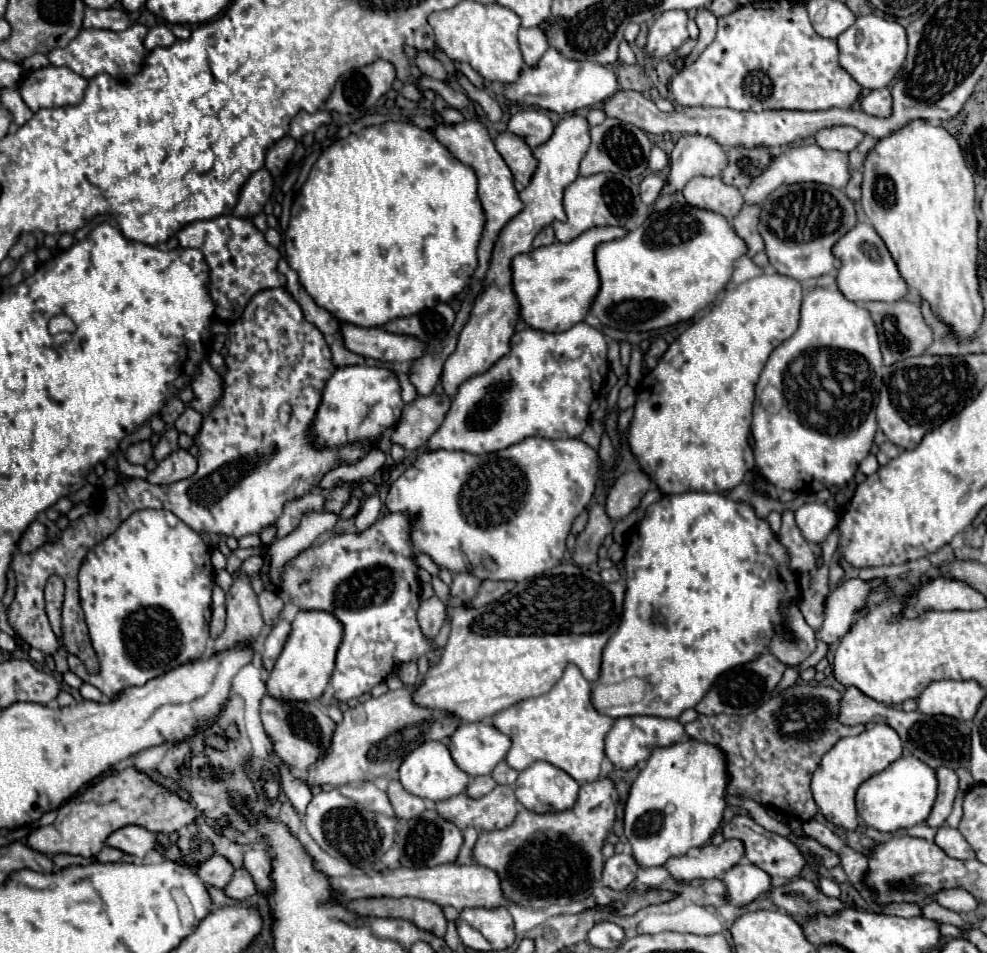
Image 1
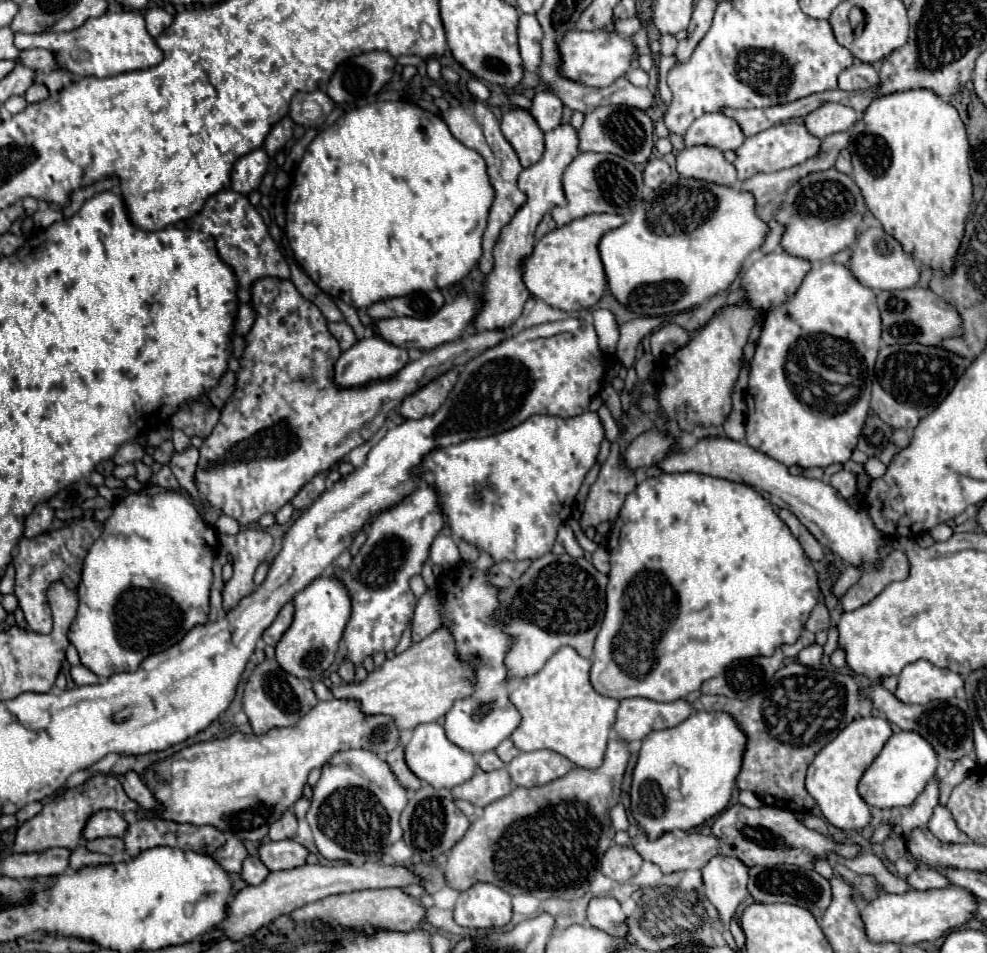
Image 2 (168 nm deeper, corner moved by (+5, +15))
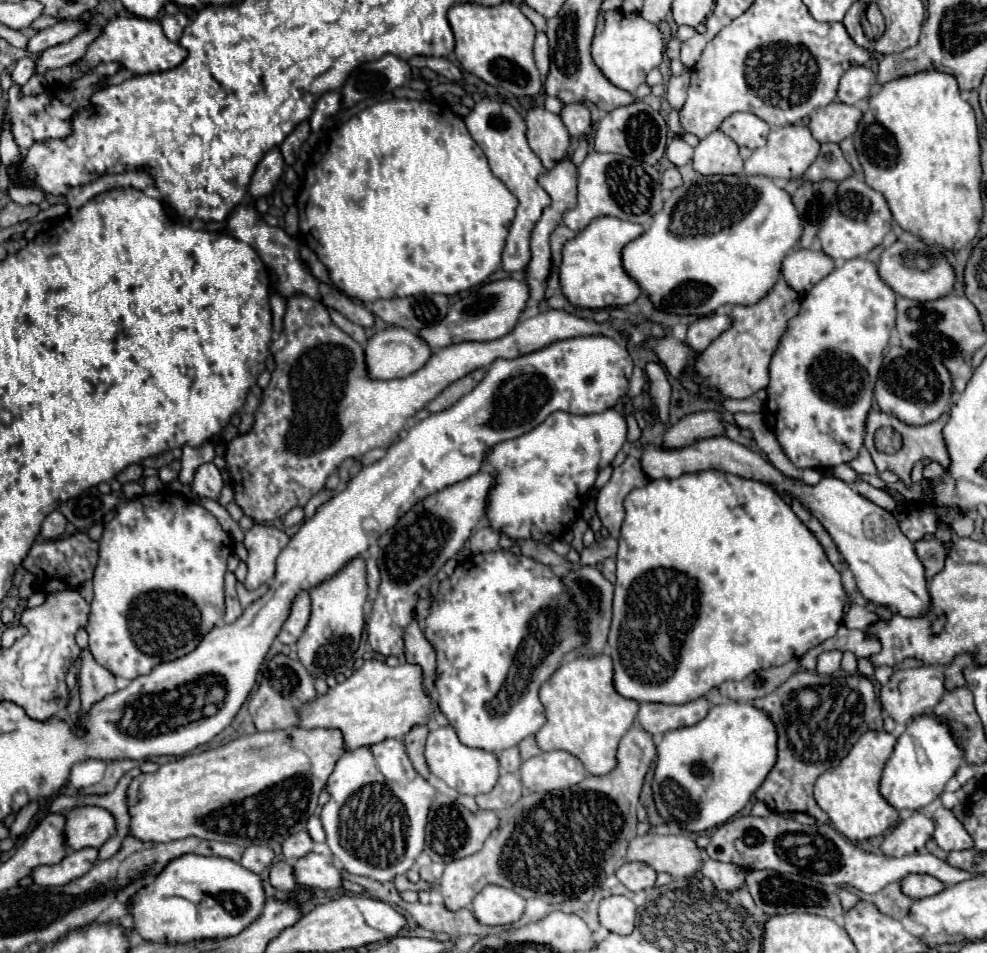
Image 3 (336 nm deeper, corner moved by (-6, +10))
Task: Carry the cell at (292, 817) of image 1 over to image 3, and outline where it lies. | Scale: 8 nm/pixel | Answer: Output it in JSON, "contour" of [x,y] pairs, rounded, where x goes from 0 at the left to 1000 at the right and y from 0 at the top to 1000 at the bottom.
{"contour":[[[306,871],[306,873],[296,875],[296,879],[292,879],[292,881],[286,886],[286,894],[288,894],[290,902],[302,902],[302,900],[306,900],[308,896],[314,896],[314,894],[316,894],[316,888],[318,888],[316,879],[312,877],[310,871]]]}

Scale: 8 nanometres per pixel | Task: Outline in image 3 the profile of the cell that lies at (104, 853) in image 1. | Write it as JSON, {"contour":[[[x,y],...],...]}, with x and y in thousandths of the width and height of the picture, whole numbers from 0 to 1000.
{"contour":[[[113,877],[103,890],[101,890],[101,902],[107,902],[111,898],[116,898],[124,888],[124,879],[122,877]]]}

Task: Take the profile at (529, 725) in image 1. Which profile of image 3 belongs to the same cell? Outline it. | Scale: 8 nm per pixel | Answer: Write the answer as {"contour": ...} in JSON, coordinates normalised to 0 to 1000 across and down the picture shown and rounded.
{"contour":[[[606,686],[606,688],[598,688],[598,690],[578,690],[578,693],[573,693],[561,705],[561,709],[547,722],[547,737],[553,743],[553,753],[555,756],[547,764],[547,768],[543,770],[545,783],[551,789],[573,787],[573,789],[586,793],[588,800],[592,802],[592,806],[598,812],[602,812],[602,814],[610,814],[610,812],[620,810],[624,806],[626,779],[640,764],[640,760],[644,756],[644,749],[646,749],[646,737],[624,728],[620,711],[622,711],[622,707],[620,707],[620,690],[616,690],[614,686]]]}

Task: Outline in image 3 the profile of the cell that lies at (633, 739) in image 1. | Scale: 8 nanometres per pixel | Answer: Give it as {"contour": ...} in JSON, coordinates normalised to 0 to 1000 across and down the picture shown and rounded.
{"contour":[[[705,732],[695,739],[661,739],[652,737],[646,745],[648,762],[659,770],[673,770],[677,766],[703,762],[717,749],[717,735]]]}

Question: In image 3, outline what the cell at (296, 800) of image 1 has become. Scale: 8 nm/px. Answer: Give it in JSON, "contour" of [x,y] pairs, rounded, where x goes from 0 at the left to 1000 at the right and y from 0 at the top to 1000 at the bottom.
{"contour":[[[322,856],[312,858],[312,875],[318,884],[328,884],[330,881],[330,875],[328,875],[328,869],[326,869],[326,863],[324,863]]]}

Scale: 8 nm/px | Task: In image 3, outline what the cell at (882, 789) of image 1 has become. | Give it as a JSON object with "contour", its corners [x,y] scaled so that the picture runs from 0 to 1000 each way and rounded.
{"contour":[[[934,749],[932,753],[926,753],[910,774],[904,793],[896,804],[892,831],[908,850],[930,850],[954,833],[958,821],[969,812],[975,800],[977,789],[969,783],[969,774],[965,774],[960,760],[946,749]]]}

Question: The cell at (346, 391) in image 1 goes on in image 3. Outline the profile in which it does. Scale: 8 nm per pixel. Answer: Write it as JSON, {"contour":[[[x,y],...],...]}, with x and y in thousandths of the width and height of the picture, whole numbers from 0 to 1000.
{"contour":[[[391,344],[387,348],[381,348],[373,361],[371,361],[371,382],[373,382],[373,390],[377,397],[383,399],[395,399],[395,397],[409,397],[417,390],[421,390],[426,384],[430,384],[430,380],[434,380],[434,376],[438,374],[436,363],[424,353],[417,350],[411,344]]]}

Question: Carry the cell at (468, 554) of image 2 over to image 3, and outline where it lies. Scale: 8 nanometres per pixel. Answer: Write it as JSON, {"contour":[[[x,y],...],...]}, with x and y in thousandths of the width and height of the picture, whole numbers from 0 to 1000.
{"contour":[[[488,548],[486,554],[476,562],[476,577],[480,581],[498,579],[505,575],[505,567],[507,567],[507,558],[496,554],[494,548]]]}

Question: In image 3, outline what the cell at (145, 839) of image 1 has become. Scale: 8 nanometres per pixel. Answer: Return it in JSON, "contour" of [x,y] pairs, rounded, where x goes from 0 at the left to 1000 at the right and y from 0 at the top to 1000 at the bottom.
{"contour":[[[77,846],[65,852],[65,884],[71,892],[83,892],[89,888],[101,890],[116,873],[116,858],[101,846]]]}

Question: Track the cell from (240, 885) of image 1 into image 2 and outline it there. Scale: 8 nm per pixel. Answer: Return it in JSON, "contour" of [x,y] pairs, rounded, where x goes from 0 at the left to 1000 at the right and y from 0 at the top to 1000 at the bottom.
{"contour":[[[250,899],[246,903],[246,912],[244,912],[244,922],[252,929],[262,929],[268,920],[273,918],[273,912],[260,901],[260,899]]]}

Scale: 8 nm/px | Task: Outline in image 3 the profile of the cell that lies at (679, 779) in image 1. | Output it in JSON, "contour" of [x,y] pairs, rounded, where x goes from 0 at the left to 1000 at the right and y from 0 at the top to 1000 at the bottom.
{"contour":[[[738,737],[719,743],[717,751],[699,764],[685,764],[673,770],[667,781],[667,797],[663,808],[663,839],[669,856],[681,867],[683,863],[697,873],[713,873],[734,865],[748,854],[762,833],[776,818],[778,810],[786,802],[786,762],[774,745],[760,737]]]}

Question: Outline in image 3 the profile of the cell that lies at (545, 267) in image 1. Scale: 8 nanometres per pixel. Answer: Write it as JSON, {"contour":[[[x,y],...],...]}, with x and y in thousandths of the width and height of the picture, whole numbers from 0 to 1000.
{"contour":[[[612,227],[602,229],[590,243],[580,250],[569,262],[569,277],[567,277],[567,298],[571,311],[588,323],[618,323],[618,321],[634,321],[640,319],[648,311],[648,300],[630,279],[630,260],[644,252],[652,239],[642,233],[632,233],[628,229]]]}

